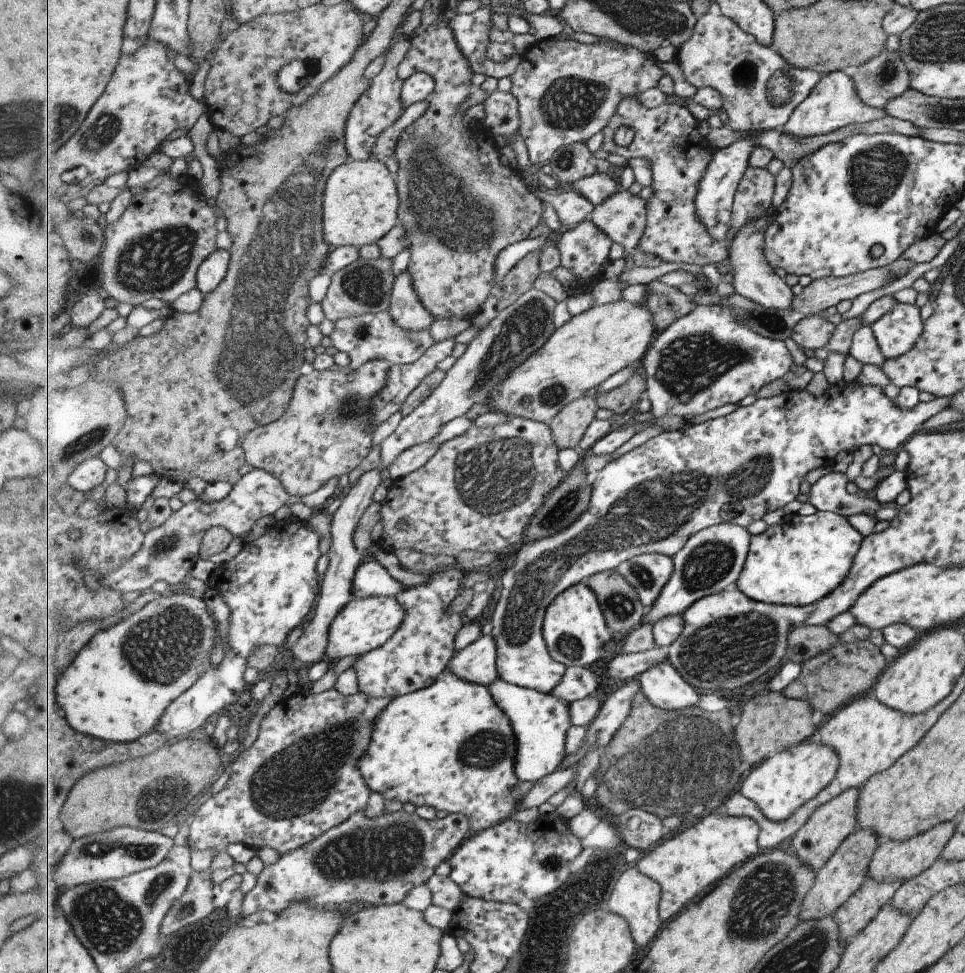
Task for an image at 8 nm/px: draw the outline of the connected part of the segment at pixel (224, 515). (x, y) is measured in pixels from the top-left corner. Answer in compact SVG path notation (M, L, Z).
M253 469L243 475L231 490L231 494L219 502L196 501L184 504L183 508L174 511L159 527L146 533L141 550L121 569L105 577L99 584L103 587L115 589L117 593L143 592L149 590L157 580L164 580L170 585L179 584L189 578L189 572L195 568L199 560L200 550L205 533L213 527L225 527L231 534L241 538L243 534L250 534L256 530L259 518L267 514L275 514L281 506L303 503L309 508L320 509L327 500L335 497L339 489L339 477L328 480L318 491L308 495L295 496L286 490L279 480L271 478L269 471Z

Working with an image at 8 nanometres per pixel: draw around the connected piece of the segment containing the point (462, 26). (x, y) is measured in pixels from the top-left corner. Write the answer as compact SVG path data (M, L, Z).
M477 9L471 14L457 14L455 19L450 19L449 28L456 36L461 52L468 58L469 64L475 73L493 76L497 79L503 76L512 77L521 64L523 55L515 55L505 62L504 68L501 64L489 60L486 48L489 46L489 30L491 14L488 9Z

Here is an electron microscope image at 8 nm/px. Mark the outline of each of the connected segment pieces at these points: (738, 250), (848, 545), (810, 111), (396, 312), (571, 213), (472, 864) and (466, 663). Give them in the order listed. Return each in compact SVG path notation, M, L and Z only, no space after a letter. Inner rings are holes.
M775 206L768 208L768 211L760 216L760 219L755 219L752 223L747 223L740 233L735 235L733 240L730 240L730 255L728 258L728 272L731 273L735 288L735 292L742 294L744 297L754 300L756 303L763 305L765 308L773 310L790 309L792 307L795 293L792 286L787 284L786 279L781 278L773 265L766 257L766 236L765 231L770 225L769 220L776 216L777 209Z
M816 511L807 516L786 514L763 534L752 535L749 556L736 582L737 588L753 600L772 605L803 606L819 602L847 578L861 544L863 537L846 522L844 516L829 511Z
M837 69L836 71L828 72L826 75L820 77L811 94L796 108L792 114L792 118L783 127L783 131L794 137L801 138L824 135L836 128L851 123L864 123L873 120L873 118L886 116L881 108L867 106L857 96L855 90L853 79L844 71Z
M408 268L394 282L389 311L391 311L399 326L410 331L425 330L435 320L434 314L430 313L422 303Z
M538 187L535 189L533 194L555 209L563 226L571 226L573 229L583 221L589 220L590 214L596 207L589 197L581 194L577 189L572 188L569 192L564 191L561 194L548 194Z
M507 819L505 822L493 828L488 828L476 835L469 836L460 847L447 860L450 865L451 878L464 890L466 895L483 898L486 901L517 905L527 900L537 900L541 896L547 896L555 890L559 890L569 876L569 864L581 854L581 842L567 830L567 822L563 834L559 834L559 824L539 828L533 833L529 831L528 823L513 822Z
M491 634L480 636L475 642L462 649L449 661L448 668L454 675L473 684L491 686L501 679L499 649Z

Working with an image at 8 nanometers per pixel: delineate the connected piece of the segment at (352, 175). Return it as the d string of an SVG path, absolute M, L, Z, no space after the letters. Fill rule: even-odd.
M377 159L342 164L326 184L324 209L325 240L332 247L378 243L399 222L398 176Z

